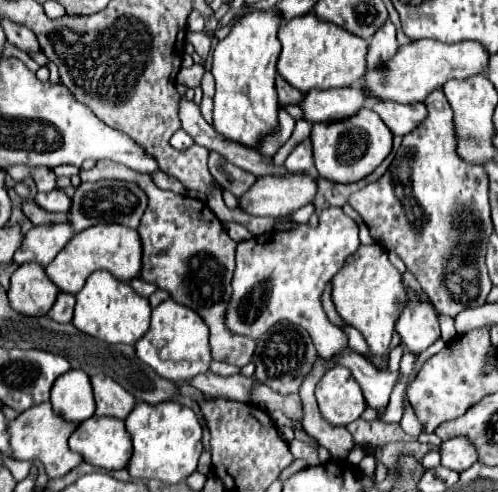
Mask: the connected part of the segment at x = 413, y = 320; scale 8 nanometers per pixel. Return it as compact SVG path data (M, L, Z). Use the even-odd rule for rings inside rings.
M415 292L409 296L409 304L401 312L395 330L401 336L401 344L413 352L419 354L425 348L429 348L439 338L439 322L437 312L431 304L421 302Z

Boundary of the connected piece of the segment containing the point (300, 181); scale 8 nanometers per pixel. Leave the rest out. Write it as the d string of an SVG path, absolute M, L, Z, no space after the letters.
M263 176L241 196L239 206L251 216L285 216L315 198L315 176Z

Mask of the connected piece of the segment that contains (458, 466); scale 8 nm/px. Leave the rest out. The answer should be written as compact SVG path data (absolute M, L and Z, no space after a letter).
M451 438L441 444L441 464L445 468L463 472L477 462L477 452L467 438Z

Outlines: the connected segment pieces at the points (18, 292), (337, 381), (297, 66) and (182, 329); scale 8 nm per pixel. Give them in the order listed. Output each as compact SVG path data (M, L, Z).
M29 262L13 272L7 298L11 308L23 316L47 316L57 294L59 290L47 278L45 268Z
M343 366L331 368L315 390L321 416L331 426L347 426L367 408L359 384Z
M313 12L285 22L279 28L279 40L283 52L277 62L277 72L299 92L327 90L327 88L345 88L355 84L367 72L365 56L367 42L351 32L339 28L337 24L321 22Z
M165 300L153 310L149 332L135 344L135 352L139 360L149 364L159 376L171 382L185 382L203 374L211 366L211 350L209 350L209 328L201 320L197 312L187 306L177 304L175 300Z

